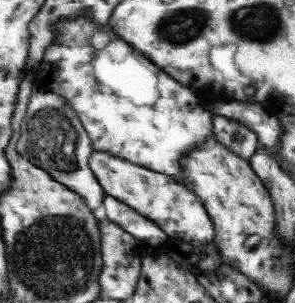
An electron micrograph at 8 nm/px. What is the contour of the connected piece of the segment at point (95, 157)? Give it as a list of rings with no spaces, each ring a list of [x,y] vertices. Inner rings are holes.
[[[101,150],[92,153],[90,167],[108,195],[129,204],[146,218],[158,223],[170,238],[197,243],[212,243],[217,239],[215,222],[202,199],[173,176],[150,170]]]

